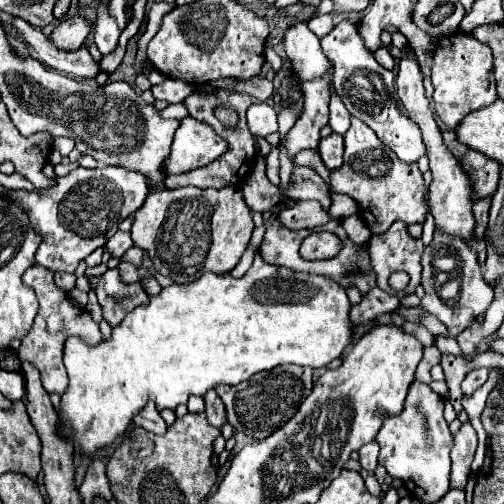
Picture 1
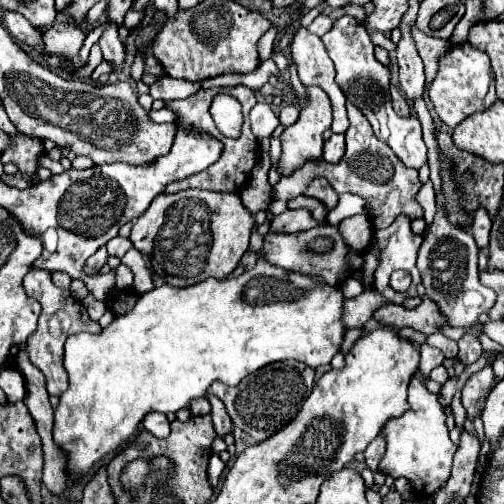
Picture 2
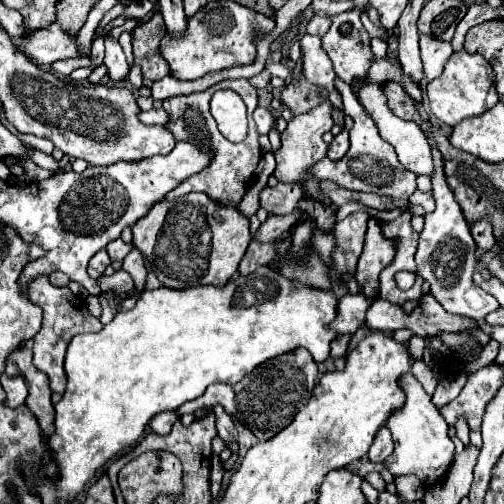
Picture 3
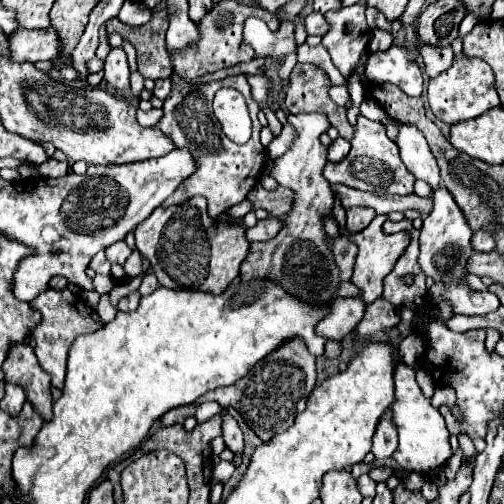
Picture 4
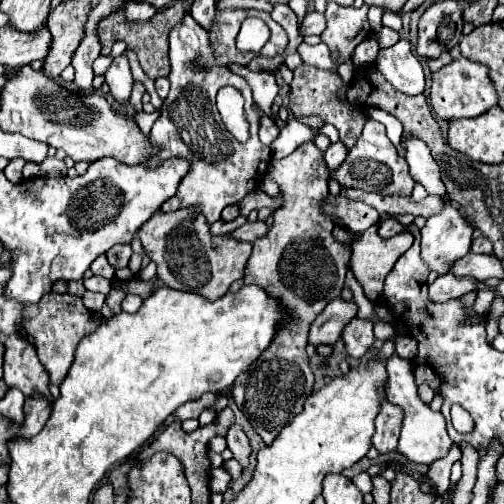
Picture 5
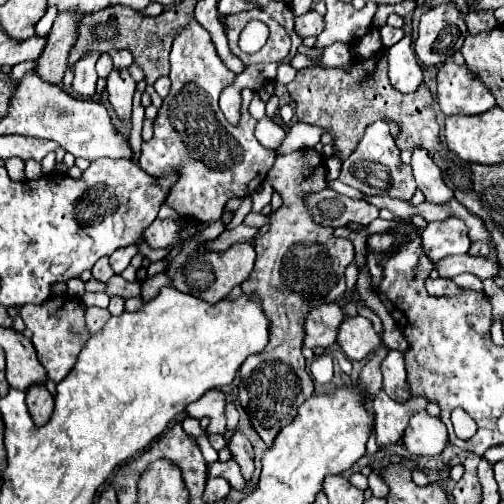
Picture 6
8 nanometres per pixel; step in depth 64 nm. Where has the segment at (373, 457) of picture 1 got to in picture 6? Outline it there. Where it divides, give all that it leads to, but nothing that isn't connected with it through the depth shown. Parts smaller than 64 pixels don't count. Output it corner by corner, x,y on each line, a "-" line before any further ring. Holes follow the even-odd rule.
380,390
372,402
374,414
376,414
376,440
378,446
388,446
400,440
404,434
404,428
408,426
408,416
412,412
420,412
426,408
424,398
414,398
414,402
400,404
394,402
384,390

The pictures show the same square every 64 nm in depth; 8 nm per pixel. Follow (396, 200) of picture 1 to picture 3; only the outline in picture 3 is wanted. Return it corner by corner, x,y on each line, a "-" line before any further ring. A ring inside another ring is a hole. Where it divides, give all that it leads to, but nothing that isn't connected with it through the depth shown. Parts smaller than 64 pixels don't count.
340,80
340,84
336,84
336,88
342,94
344,112
354,118
354,126
350,130
350,150
338,162
330,162
328,158
320,160
318,164
312,166
312,174
320,180
332,180
338,186
348,188
348,190
376,192
380,196
390,196
392,202
396,202
390,208
406,208
408,198
416,192
416,176
398,162
398,156
396,156
396,150
392,148
392,144
388,144
380,136
380,132
376,132
376,124
364,114
362,104
352,94
352,88
348,84
344,84
344,80
-
278,184
274,188
264,188
260,192
260,206
268,210
268,214
290,214
296,210
298,202
302,200
302,188
300,186
292,186
292,184

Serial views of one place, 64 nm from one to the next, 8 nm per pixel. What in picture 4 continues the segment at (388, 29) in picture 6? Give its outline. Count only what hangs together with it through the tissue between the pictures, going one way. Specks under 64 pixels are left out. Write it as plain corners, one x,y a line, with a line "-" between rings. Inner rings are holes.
374,30
372,32
372,40
370,40
370,50
372,52
378,52
378,50
386,50
390,48
394,42
392,34
386,32
386,30

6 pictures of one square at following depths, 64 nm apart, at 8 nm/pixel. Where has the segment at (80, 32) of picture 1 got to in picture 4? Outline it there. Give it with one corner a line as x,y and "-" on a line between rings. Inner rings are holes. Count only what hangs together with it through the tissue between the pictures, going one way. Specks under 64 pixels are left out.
54,28
44,30
22,30
12,32
8,36
12,62
38,62
38,60
54,60
60,52
60,42

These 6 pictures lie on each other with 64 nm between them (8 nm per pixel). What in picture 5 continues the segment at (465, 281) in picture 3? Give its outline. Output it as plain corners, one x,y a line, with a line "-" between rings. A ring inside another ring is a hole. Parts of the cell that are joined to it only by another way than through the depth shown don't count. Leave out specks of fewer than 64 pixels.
449,198
443,200
444,210
428,218
422,228
422,258
438,274
446,274
454,260
470,252
474,233
472,225
-
478,292
478,298
476,298
476,304
474,304
474,310
484,314
490,310
490,304
494,300
494,294
492,292

